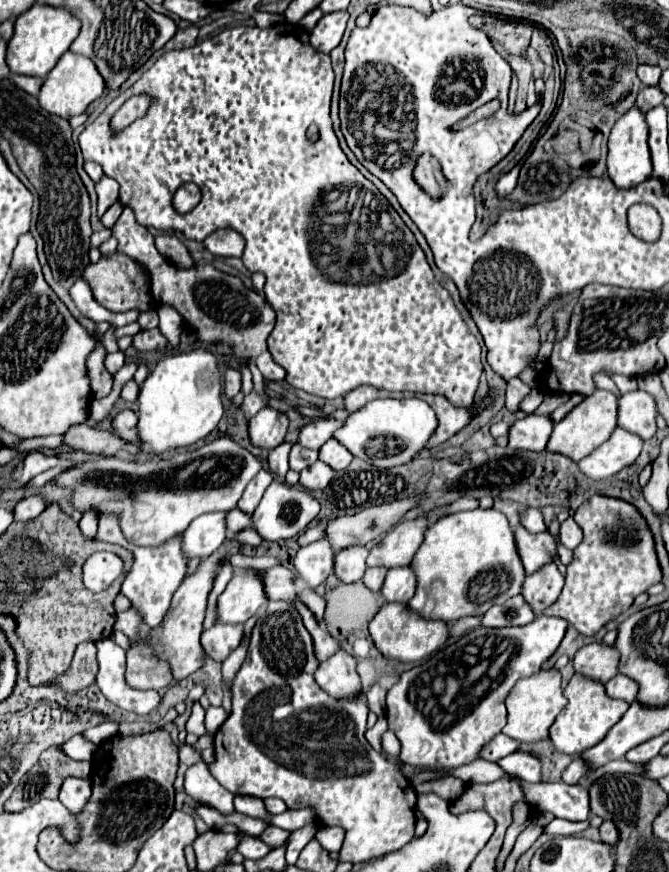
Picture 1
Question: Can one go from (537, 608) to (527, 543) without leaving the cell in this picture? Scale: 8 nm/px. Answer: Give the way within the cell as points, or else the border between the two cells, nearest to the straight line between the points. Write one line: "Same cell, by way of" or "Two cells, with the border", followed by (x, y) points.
Two cells, with the border (527, 576), (535, 574), (536, 572), (538, 572), (539, 569), (542, 569), (546, 564), (550, 564), (550, 562), (555, 562)

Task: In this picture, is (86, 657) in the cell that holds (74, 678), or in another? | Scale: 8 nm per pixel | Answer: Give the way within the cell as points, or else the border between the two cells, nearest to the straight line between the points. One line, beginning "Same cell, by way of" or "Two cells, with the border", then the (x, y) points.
Same cell, by way of (81, 669)

